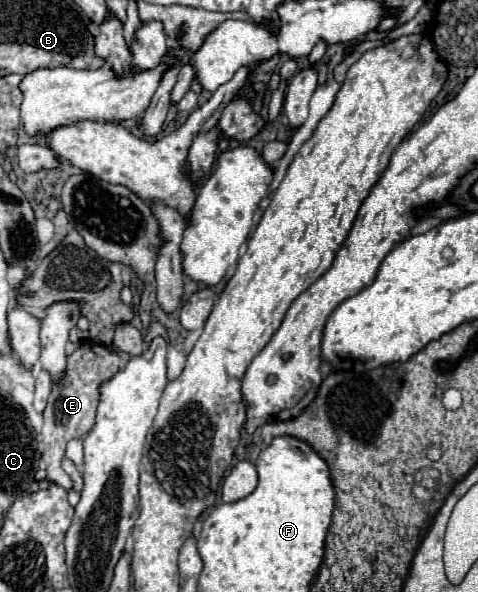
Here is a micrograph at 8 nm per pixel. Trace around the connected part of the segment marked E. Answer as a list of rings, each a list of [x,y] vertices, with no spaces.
[[[84,341],[70,357],[66,365],[64,377],[60,377],[50,391],[48,405],[44,409],[44,427],[42,427],[42,441],[46,443],[46,471],[48,471],[48,481],[62,485],[64,489],[72,487],[72,479],[68,473],[62,469],[62,459],[64,459],[64,449],[66,443],[74,437],[84,437],[96,417],[96,401],[98,401],[98,387],[100,381],[106,381],[112,377],[112,373],[118,371],[118,353],[110,351],[106,345],[96,343],[96,341]]]

